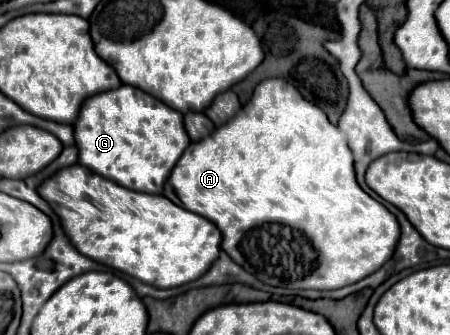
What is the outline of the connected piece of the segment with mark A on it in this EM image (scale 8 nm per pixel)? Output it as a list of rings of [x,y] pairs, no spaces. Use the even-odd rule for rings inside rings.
[[[268,78],[254,88],[250,102],[228,124],[184,150],[164,186],[164,196],[214,222],[222,232],[224,252],[264,284],[336,290],[386,264],[400,238],[396,216],[358,186],[352,164],[344,132],[328,120],[324,110],[308,102],[292,82]]]

